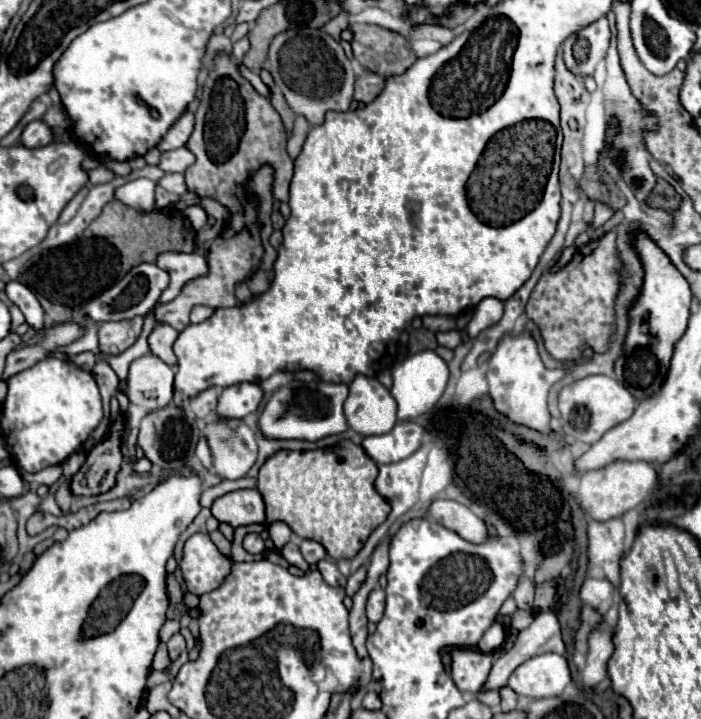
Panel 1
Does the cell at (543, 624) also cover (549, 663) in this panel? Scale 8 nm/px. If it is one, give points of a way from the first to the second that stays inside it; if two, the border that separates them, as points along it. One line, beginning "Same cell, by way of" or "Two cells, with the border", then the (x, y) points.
Two cells, with the border (508, 686), (511, 674), (523, 662), (527, 662), (533, 656), (548, 653), (566, 655)

